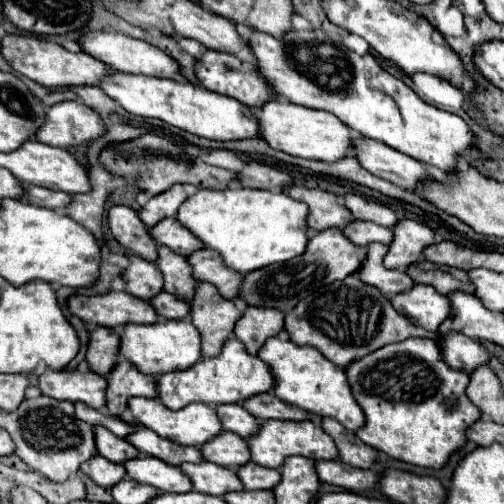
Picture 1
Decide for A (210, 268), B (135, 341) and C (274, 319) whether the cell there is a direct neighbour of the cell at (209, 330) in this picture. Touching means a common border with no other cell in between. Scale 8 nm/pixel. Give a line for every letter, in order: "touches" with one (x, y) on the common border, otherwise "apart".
A: touches (217, 290)
B: touches (199, 334)
C: touches (237, 321)

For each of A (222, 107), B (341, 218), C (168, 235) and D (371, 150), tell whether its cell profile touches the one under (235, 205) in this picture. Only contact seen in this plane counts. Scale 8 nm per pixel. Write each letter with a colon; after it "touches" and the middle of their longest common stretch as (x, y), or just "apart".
A: apart
B: touches (301, 202)
C: touches (190, 231)
D: apart

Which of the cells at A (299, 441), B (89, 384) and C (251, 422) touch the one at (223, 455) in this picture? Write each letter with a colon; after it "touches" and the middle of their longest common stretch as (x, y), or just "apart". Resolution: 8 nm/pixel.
A: touches (248, 449)
B: apart
C: touches (235, 432)

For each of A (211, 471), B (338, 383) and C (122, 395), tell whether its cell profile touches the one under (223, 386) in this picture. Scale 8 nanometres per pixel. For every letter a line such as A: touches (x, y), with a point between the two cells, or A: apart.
A: apart
B: touches (270, 369)
C: touches (156, 387)

